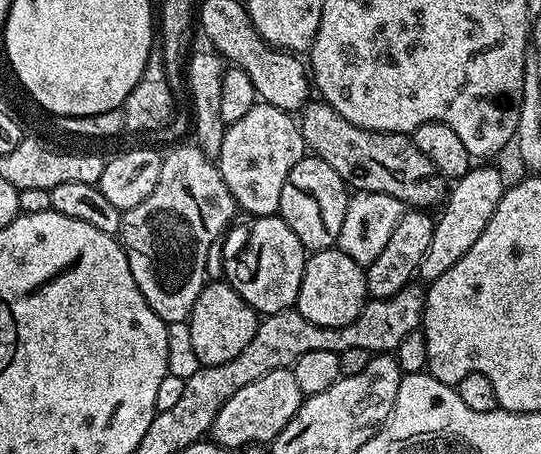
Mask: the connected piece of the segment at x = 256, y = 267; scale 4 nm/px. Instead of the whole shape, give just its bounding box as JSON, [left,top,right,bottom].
[227,214,307,316]

